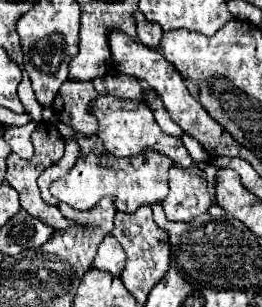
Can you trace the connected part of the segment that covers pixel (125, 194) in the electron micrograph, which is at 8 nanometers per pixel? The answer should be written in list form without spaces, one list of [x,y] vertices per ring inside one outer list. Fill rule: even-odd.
[[[78,138],[80,144],[80,158],[76,166],[70,170],[68,176],[50,184],[52,196],[60,202],[66,202],[78,210],[92,208],[102,196],[110,194],[116,198],[116,208],[124,212],[132,212],[142,204],[152,205],[163,201],[168,195],[168,173],[174,165],[162,154],[144,152],[132,158],[112,158],[108,152],[102,150],[100,138]]]

